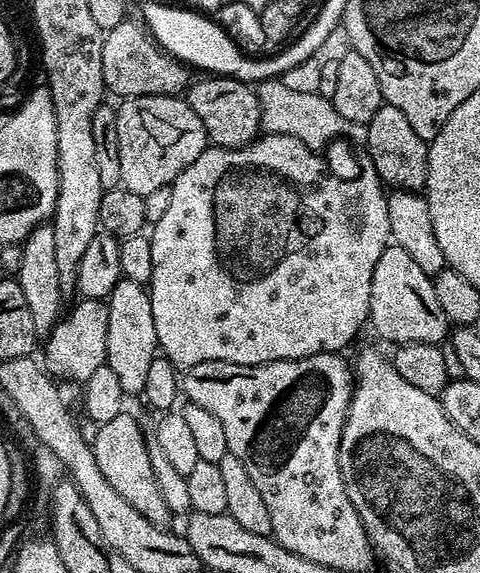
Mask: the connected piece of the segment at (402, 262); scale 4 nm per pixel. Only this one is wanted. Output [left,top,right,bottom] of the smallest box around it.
[368,243,451,345]

